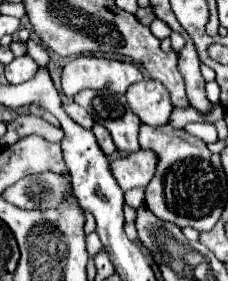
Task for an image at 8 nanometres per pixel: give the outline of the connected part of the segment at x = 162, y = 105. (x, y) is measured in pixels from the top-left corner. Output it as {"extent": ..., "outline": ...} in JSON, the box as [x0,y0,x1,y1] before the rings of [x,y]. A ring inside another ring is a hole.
{"extent":[126,78,172,126],"outline":[[[152,78],[132,84],[126,90],[126,100],[132,112],[150,126],[164,126],[172,112],[170,94],[166,92],[162,82]]]}

